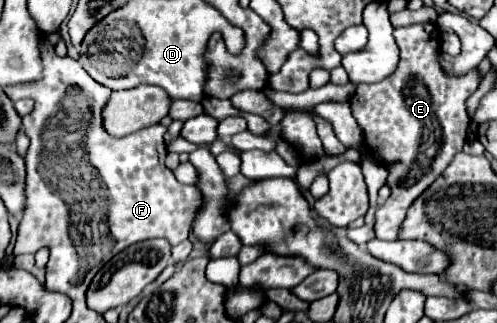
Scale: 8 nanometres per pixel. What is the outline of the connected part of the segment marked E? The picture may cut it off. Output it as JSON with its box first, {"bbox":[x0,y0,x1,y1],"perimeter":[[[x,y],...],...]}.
{"bbox":[349,22,481,240],"perimeter":[[[432,22],[395,28],[393,37],[401,50],[397,72],[393,72],[391,76],[387,76],[377,84],[363,84],[361,88],[355,90],[355,94],[349,100],[351,112],[359,128],[363,130],[363,144],[367,152],[379,156],[381,164],[389,172],[387,186],[391,188],[391,196],[383,204],[379,204],[375,212],[375,236],[379,240],[397,240],[399,224],[403,222],[409,204],[449,166],[453,156],[463,150],[463,144],[467,140],[469,116],[465,112],[463,102],[477,90],[481,82],[481,72],[479,68],[473,68],[463,76],[447,76],[447,72],[443,72],[439,64],[439,30],[437,29],[437,25]]]}

